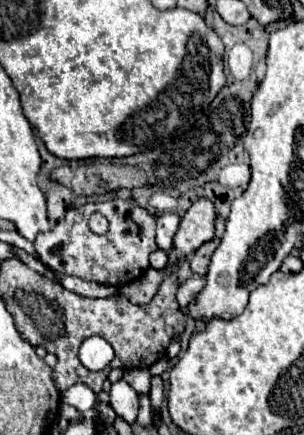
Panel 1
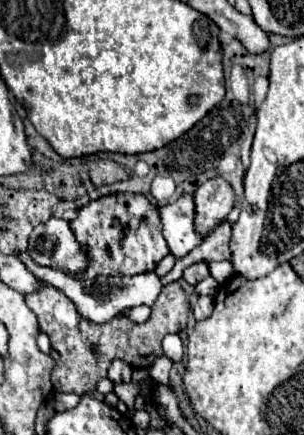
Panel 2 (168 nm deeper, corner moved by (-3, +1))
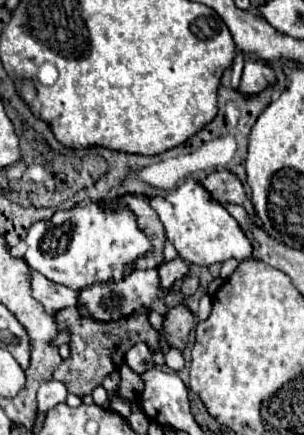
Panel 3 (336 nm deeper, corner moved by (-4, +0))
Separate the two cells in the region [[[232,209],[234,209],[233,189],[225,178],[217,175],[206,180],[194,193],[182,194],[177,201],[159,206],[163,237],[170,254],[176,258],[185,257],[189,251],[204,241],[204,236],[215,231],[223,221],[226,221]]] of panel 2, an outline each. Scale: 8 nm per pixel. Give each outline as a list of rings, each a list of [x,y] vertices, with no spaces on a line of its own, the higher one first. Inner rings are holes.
[[[217,175],[206,180],[192,193],[195,205],[196,233],[209,235],[234,209],[234,192],[229,182]]]
[[[182,194],[177,201],[159,206],[159,210],[163,237],[170,249],[170,254],[173,254],[176,258],[185,257],[189,251],[192,251],[200,242],[204,241],[204,235],[195,231],[195,205],[192,194]]]

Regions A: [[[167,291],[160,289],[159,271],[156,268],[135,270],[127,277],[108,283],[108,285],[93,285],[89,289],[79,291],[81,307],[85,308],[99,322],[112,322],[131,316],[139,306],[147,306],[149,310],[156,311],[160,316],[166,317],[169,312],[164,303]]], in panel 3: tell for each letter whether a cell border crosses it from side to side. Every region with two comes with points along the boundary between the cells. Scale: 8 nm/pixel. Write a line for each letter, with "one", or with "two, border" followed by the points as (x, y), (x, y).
A: one

